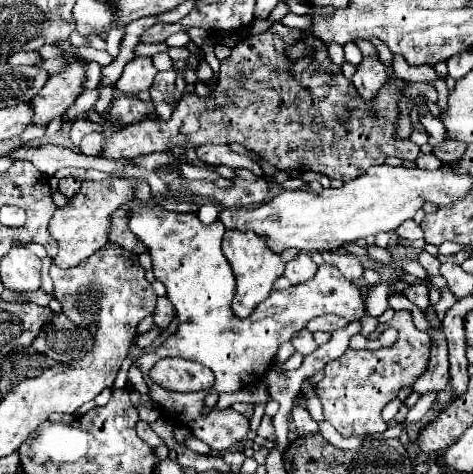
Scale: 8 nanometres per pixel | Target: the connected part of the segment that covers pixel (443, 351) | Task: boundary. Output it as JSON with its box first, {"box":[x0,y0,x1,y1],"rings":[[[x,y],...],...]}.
{"box":[413,307,449,395],"rings":[[[429,307],[427,315],[431,325],[435,325],[439,331],[431,333],[431,337],[435,339],[435,345],[431,349],[431,361],[429,361],[429,369],[423,377],[419,377],[419,381],[415,381],[413,385],[413,391],[419,393],[419,395],[425,395],[425,393],[441,393],[447,383],[449,383],[449,369],[447,369],[447,341],[441,333],[441,323],[435,319],[435,311],[433,307]]]}

